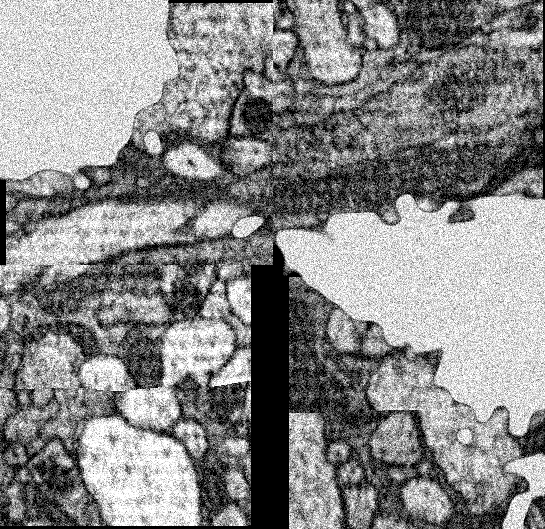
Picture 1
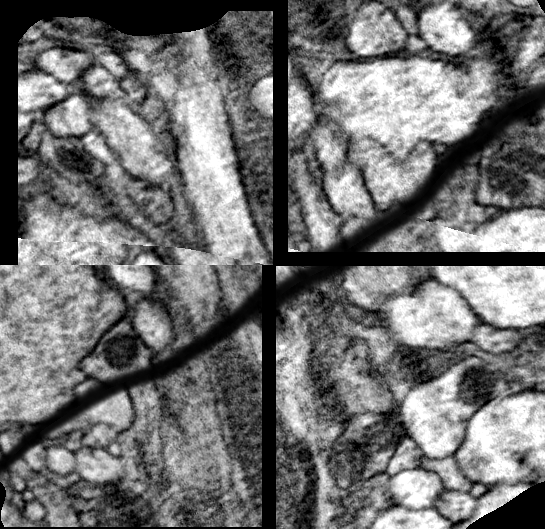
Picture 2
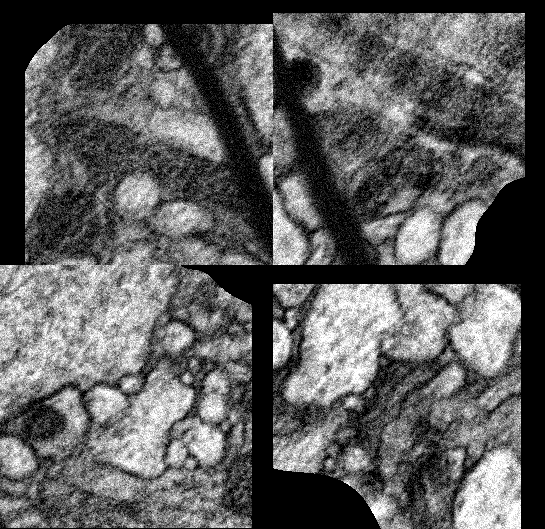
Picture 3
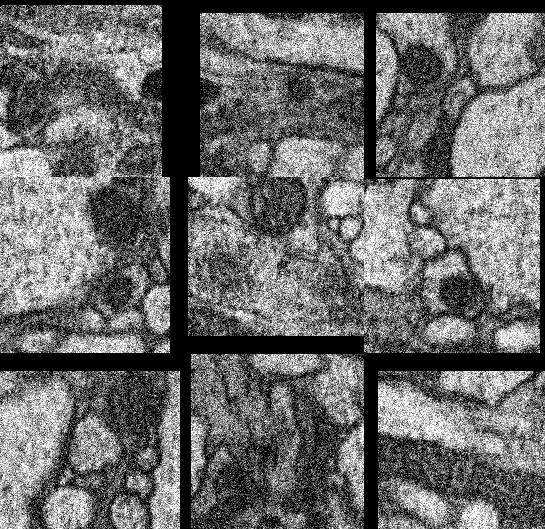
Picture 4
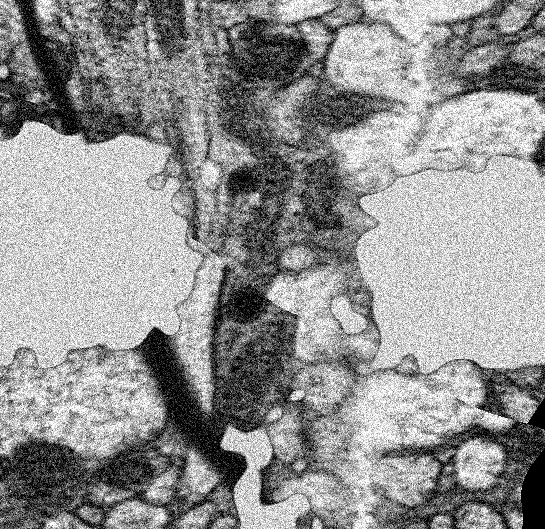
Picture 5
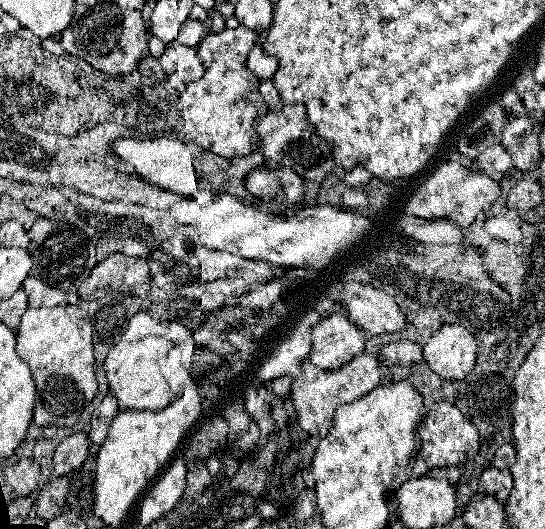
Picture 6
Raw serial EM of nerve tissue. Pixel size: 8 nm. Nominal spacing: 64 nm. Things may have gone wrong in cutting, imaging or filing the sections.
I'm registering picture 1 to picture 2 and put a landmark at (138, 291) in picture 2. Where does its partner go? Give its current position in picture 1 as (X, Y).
(214, 159)

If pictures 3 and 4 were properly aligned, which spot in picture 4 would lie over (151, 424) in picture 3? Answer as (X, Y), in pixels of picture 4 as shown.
(377, 234)

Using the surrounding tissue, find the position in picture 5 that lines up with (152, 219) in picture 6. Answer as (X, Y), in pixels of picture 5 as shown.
(218, 141)

